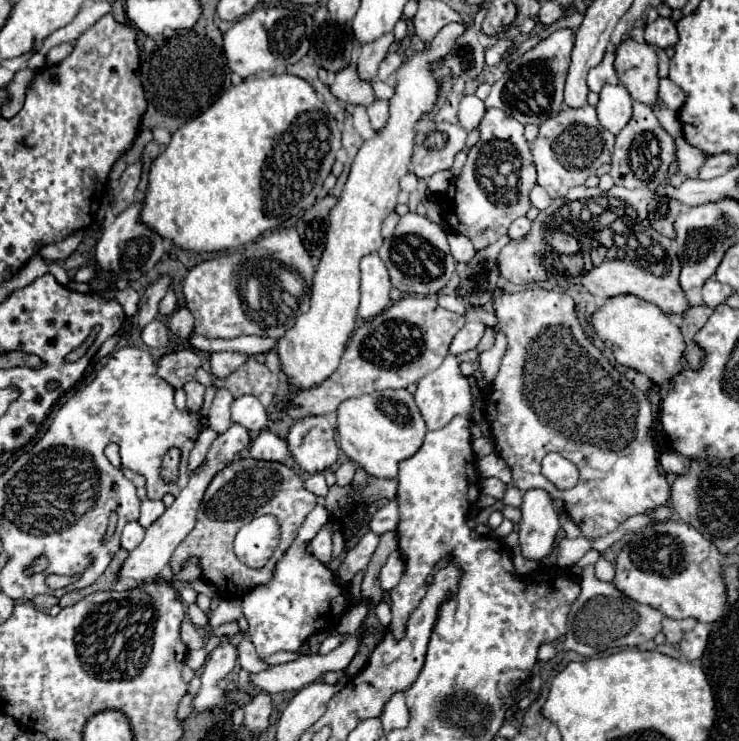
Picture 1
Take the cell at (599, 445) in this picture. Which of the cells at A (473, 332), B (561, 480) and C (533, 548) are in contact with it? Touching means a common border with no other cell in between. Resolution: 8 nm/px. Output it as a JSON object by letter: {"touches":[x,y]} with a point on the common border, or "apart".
{"A":{"touches":[480,338]},"B":{"touches":[551,481]},"C":{"touches":[541,489]}}

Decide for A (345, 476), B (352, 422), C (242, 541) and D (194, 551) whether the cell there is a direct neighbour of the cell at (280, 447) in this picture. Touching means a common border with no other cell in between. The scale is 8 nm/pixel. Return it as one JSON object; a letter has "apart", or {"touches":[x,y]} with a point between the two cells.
{"A":"apart","B":"apart","C":"apart","D":{"touches":[268,460]}}

